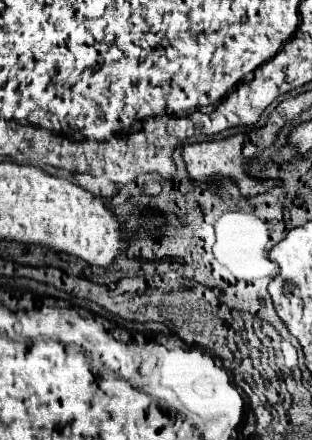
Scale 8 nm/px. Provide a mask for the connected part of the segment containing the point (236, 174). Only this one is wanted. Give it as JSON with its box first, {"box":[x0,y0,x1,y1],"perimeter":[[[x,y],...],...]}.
{"box":[182,133,282,197],"perimeter":[[[238,133],[238,135],[232,135],[232,137],[226,137],[226,139],[220,139],[220,141],[206,141],[206,143],[194,143],[194,145],[186,145],[182,155],[184,155],[184,161],[188,165],[188,173],[192,179],[196,181],[204,181],[204,183],[214,183],[218,185],[218,181],[212,181],[214,177],[212,175],[222,175],[224,179],[228,179],[230,183],[238,185],[240,189],[240,195],[242,197],[254,197],[258,193],[266,193],[266,191],[272,191],[274,187],[282,187],[282,179],[274,181],[274,179],[266,179],[266,181],[260,181],[256,177],[250,177],[244,169],[246,165],[246,159],[242,155],[242,147],[244,147],[244,135]]]}

